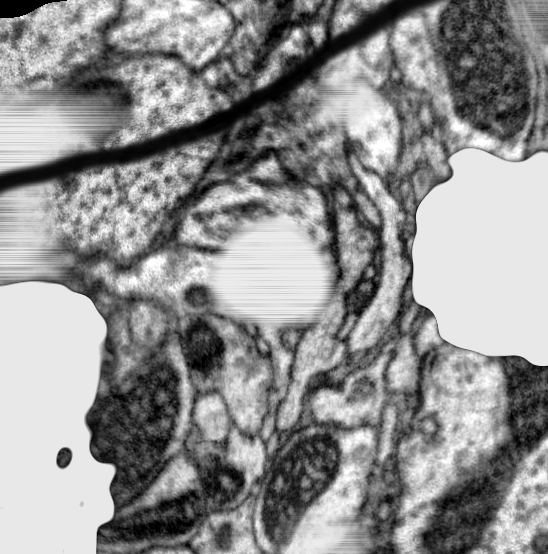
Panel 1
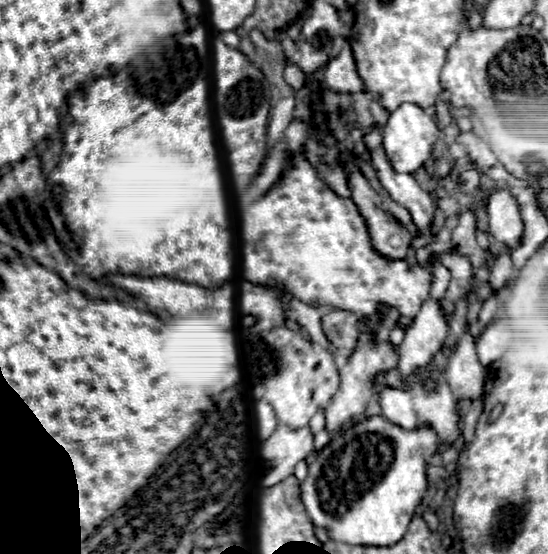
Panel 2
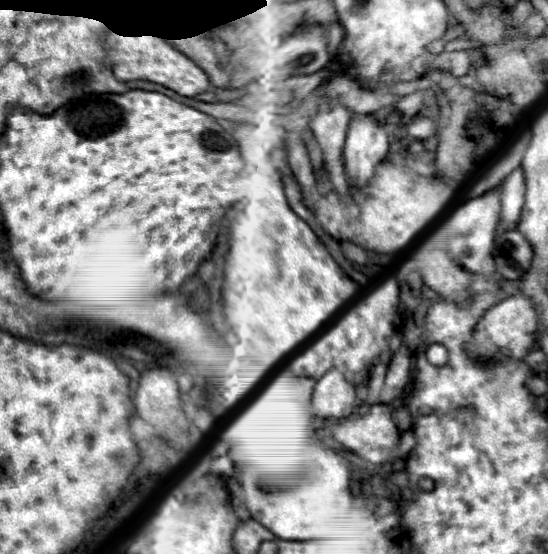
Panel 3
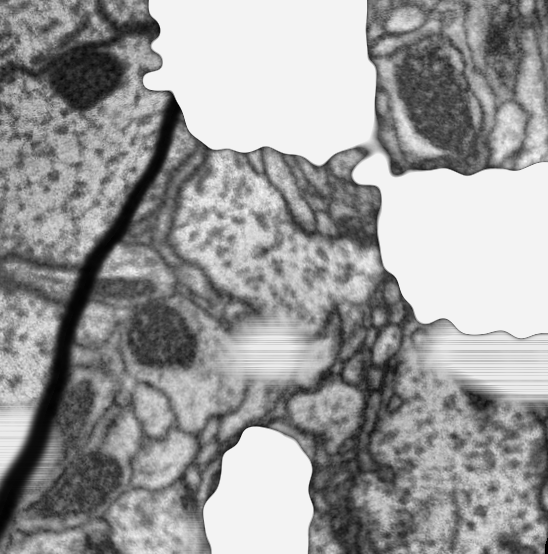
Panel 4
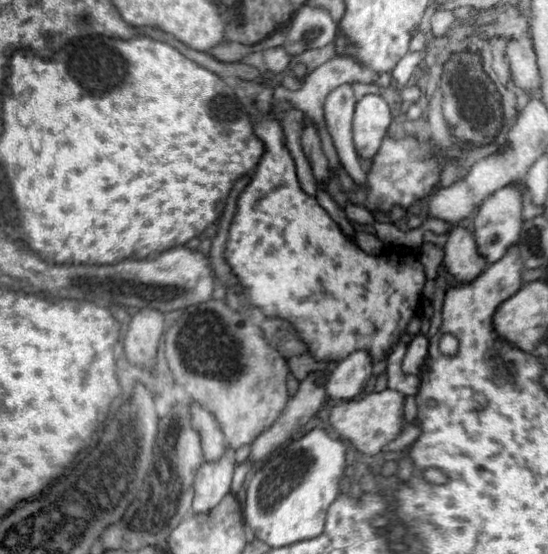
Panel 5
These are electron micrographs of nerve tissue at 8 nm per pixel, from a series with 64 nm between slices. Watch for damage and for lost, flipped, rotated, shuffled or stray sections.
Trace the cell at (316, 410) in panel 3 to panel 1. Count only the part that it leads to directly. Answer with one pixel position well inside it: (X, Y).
(395, 270)

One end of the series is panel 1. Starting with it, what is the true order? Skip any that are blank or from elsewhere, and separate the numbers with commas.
1, 2, 4, 5, 3

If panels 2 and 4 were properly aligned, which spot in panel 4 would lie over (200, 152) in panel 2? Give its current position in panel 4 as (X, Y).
(117, 154)

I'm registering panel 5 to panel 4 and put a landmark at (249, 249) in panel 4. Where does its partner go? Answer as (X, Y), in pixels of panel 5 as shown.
(294, 264)

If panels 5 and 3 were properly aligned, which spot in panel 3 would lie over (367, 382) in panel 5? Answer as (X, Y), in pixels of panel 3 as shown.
(352, 397)

